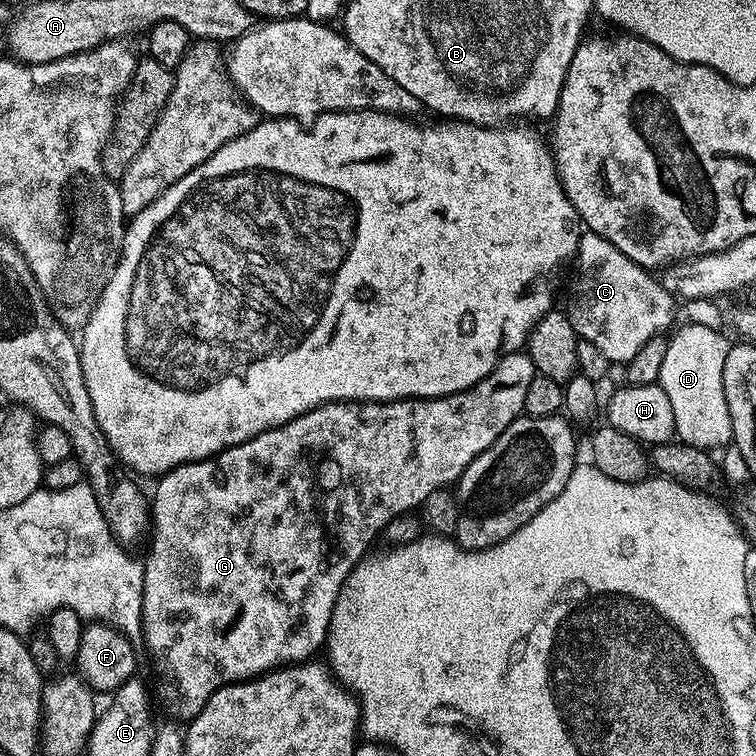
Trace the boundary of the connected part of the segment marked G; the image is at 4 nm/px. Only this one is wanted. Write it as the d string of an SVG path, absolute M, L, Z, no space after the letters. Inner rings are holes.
M527 351L510 352L501 355L500 361L494 366L494 370L490 370L490 374L486 374L486 378L482 378L474 386L470 386L461 392L455 392L449 396L436 396L432 400L386 400L383 402L337 402L335 404L321 404L318 408L311 408L309 412L303 412L301 416L294 417L290 422L286 422L277 428L266 430L262 434L258 434L253 440L247 440L244 444L239 444L233 448L225 448L222 452L217 452L215 456L210 456L206 460L195 460L189 464L180 464L177 468L171 468L169 472L165 472L163 476L155 481L156 493L150 496L150 536L152 532L152 545L148 548L148 557L143 557L144 566L144 597L142 598L142 618L144 619L144 642L147 651L152 651L162 663L168 664L168 668L172 671L172 676L176 679L176 688L180 691L180 696L184 700L180 700L176 704L178 711L184 715L184 718L196 716L202 710L202 706L213 694L223 688L226 684L239 684L242 680L253 679L263 673L271 672L281 666L291 666L307 661L316 651L325 647L328 639L328 627L330 626L330 618L332 617L332 607L336 604L336 599L340 593L340 587L346 582L346 578L351 574L357 564L365 559L368 547L372 543L377 542L381 532L392 519L397 519L405 514L412 514L426 502L426 498L430 494L440 489L447 489L449 486L455 485L460 479L460 475L467 470L470 462L474 462L474 458L478 458L478 454L482 454L488 449L495 440L502 434L502 430L506 430L506 426L510 426L510 422L514 422L524 412L524 403L526 402L526 389L529 388L532 379L537 376L534 362L529 358ZM180 564L188 571L188 576L180 576Z

